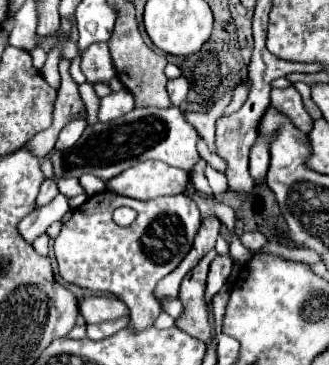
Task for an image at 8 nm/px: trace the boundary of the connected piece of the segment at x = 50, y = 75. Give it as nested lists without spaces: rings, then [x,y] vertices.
[[[62,37],[58,45],[48,53],[46,62],[41,70],[45,81],[55,89],[59,89],[61,83],[58,64],[64,44],[65,38]]]

